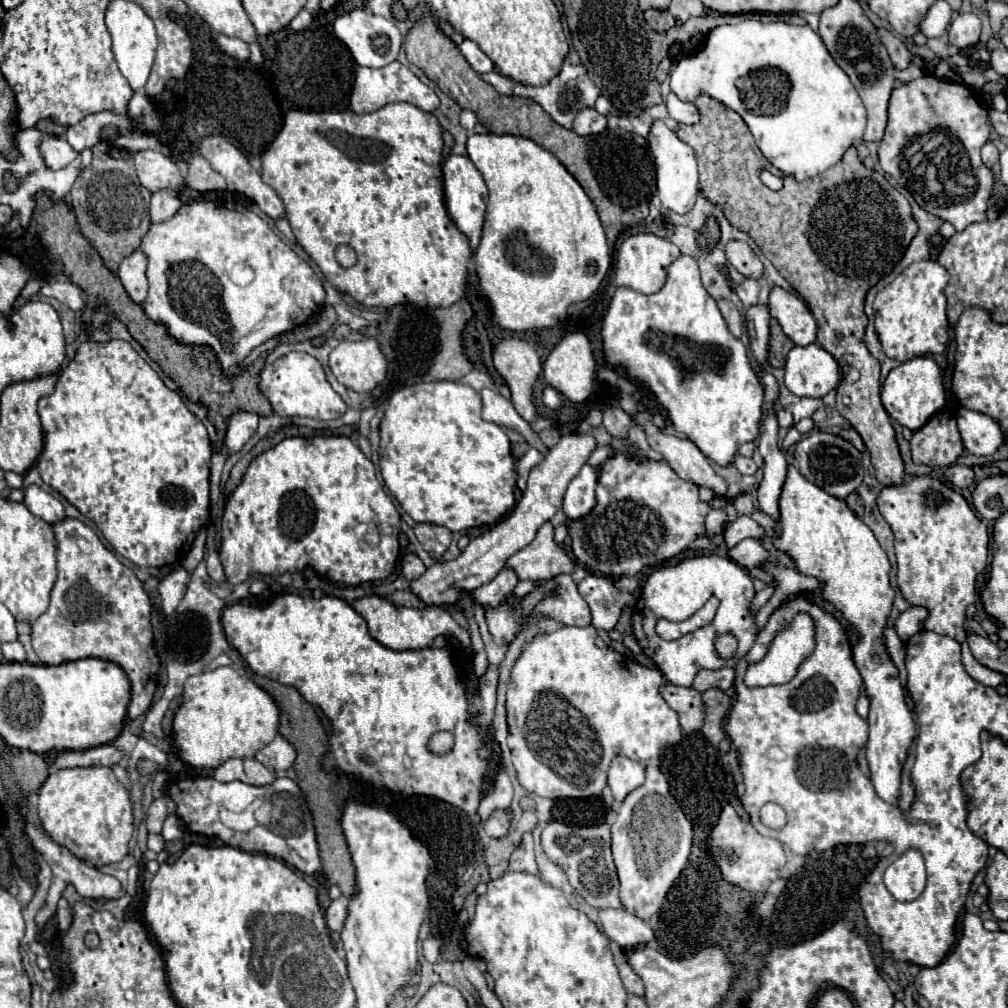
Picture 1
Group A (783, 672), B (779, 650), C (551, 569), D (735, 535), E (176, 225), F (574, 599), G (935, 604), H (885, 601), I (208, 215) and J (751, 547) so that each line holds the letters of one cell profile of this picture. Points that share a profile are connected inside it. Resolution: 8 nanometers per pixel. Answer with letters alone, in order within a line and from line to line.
A B
C
D
E I
F
G
H
J

